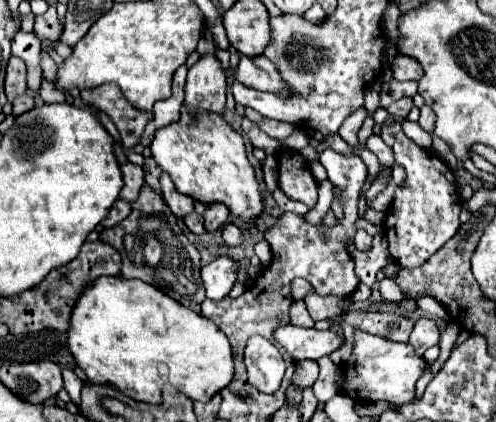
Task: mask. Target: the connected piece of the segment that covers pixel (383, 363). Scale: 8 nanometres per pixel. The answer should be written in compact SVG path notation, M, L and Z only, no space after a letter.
M356 330L352 356L348 362L342 364L344 384L340 386L340 392L344 392L354 402L390 400L394 404L404 404L414 398L414 384L420 378L424 366L424 358L416 356L410 344L392 342L388 338Z

